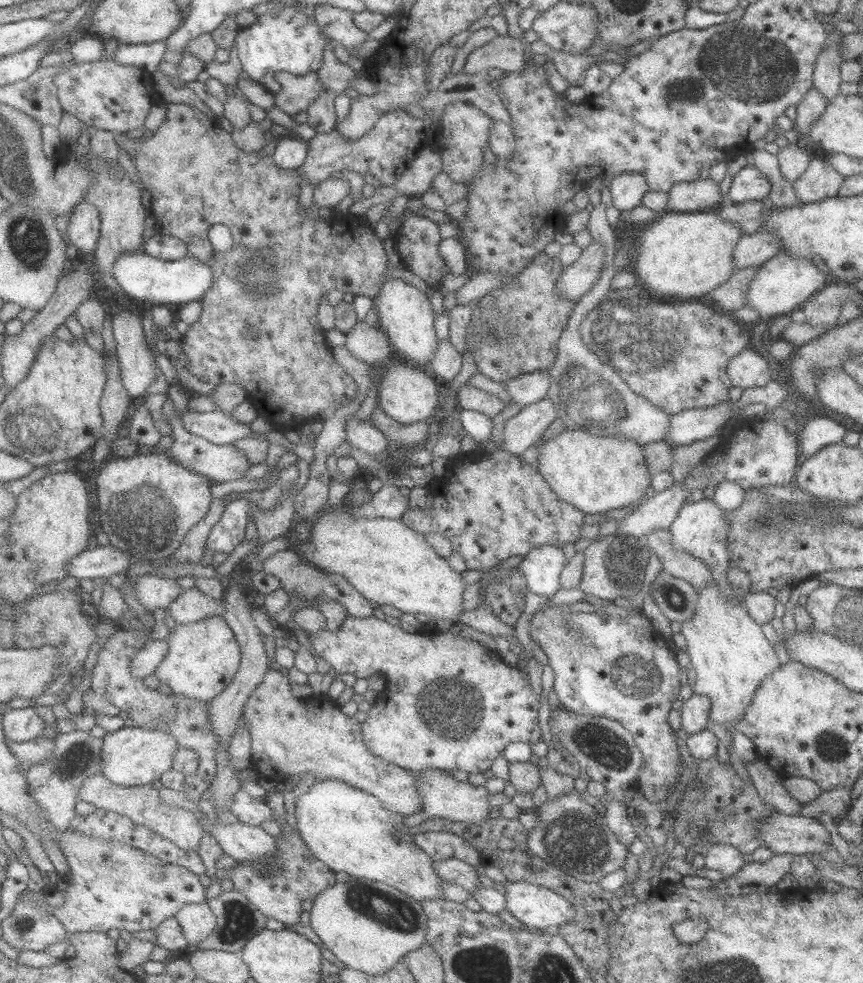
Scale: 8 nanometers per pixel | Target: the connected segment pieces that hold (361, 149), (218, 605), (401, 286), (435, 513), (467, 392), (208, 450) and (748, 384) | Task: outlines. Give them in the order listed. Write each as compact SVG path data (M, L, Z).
M403 108L383 114L375 127L359 140L349 140L341 136L338 130L333 130L331 133L317 133L310 140L306 162L299 168L301 181L306 179L308 183L317 186L333 175L337 173L343 175L349 170L363 176L373 175L382 185L393 188L403 174L407 173L415 158L429 146L430 142L427 140L429 130L426 121L415 118L409 110Z
M191 586L169 606L167 613L169 618L175 620L174 625L183 625L200 622L209 616L225 618L226 608L223 598L218 601L212 600L211 597Z
M389 276L376 298L375 308L380 314L380 326L395 349L409 361L429 368L430 358L435 354L440 341L435 332L435 312L431 308L429 296L403 278Z
M503 448L498 454L488 454L478 462L477 458L471 455L457 454L452 458L452 464L447 466L445 475L437 482L434 504L427 510L410 507L401 519L424 535L430 532L444 534L451 540L454 552L465 560L469 570L487 571L499 566L511 556L525 556L541 545L561 547L567 542L582 540L586 525L585 514L584 510L562 499L551 488L538 467L527 464L520 456Z
M468 382L460 386L456 399L459 402L459 408L462 410L479 411L491 418L497 416L505 408L505 402L501 398L497 398L496 395L493 396L485 390L473 388Z
M171 398L165 402L161 411L168 416L168 422L170 422L171 430L175 436L172 446L168 448L167 452L169 456L180 462L185 468L208 476L213 483L243 479L245 474L249 472L252 465L249 457L235 445L213 444L210 440L189 432L184 427L184 420L180 417L179 410L175 408Z
M748 347L726 363L726 373L732 386L741 389L763 388L771 380L770 361Z

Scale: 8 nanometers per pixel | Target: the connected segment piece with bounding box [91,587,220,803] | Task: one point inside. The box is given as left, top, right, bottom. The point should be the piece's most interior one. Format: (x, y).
(188, 720)

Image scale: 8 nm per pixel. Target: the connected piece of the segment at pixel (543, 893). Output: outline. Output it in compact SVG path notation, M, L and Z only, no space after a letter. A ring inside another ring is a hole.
M533 880L507 881L505 883L505 896L507 901L506 910L521 923L527 925L528 928L550 931L558 929L559 926L572 921L576 917L575 906L572 906L572 903L564 895L555 892L553 889L539 886Z

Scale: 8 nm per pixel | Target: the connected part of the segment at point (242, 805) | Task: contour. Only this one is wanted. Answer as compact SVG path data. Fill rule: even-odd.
M241 788L232 800L230 808L232 814L241 823L261 826L265 820L273 820L273 810L267 806L266 801L252 797L245 789Z

